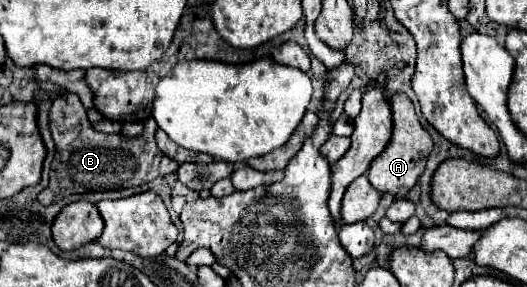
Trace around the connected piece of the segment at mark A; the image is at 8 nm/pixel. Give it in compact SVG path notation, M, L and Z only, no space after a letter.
M397 92L389 98L391 104L391 114L393 114L393 134L387 144L387 148L371 162L369 168L369 182L379 188L381 192L391 192L391 194L407 194L415 182L419 180L427 156L433 150L433 140L427 134L427 130L419 124L413 102L403 96L403 92Z

